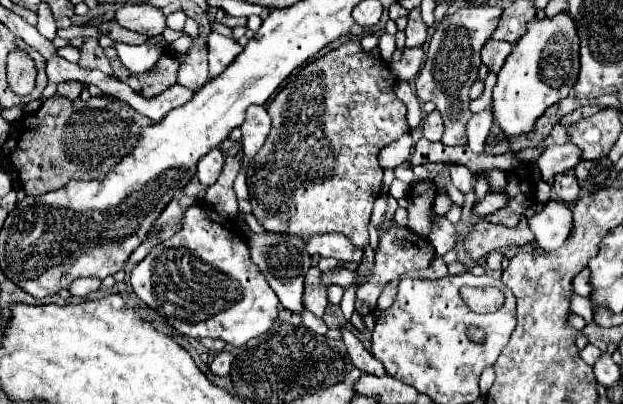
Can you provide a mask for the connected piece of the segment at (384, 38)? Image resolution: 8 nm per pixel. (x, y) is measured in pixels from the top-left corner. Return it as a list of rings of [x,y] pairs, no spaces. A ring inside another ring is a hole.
[[[384,33],[379,38],[378,48],[380,50],[383,60],[385,60],[386,62],[390,62],[391,55],[396,49],[395,37],[388,33]]]

